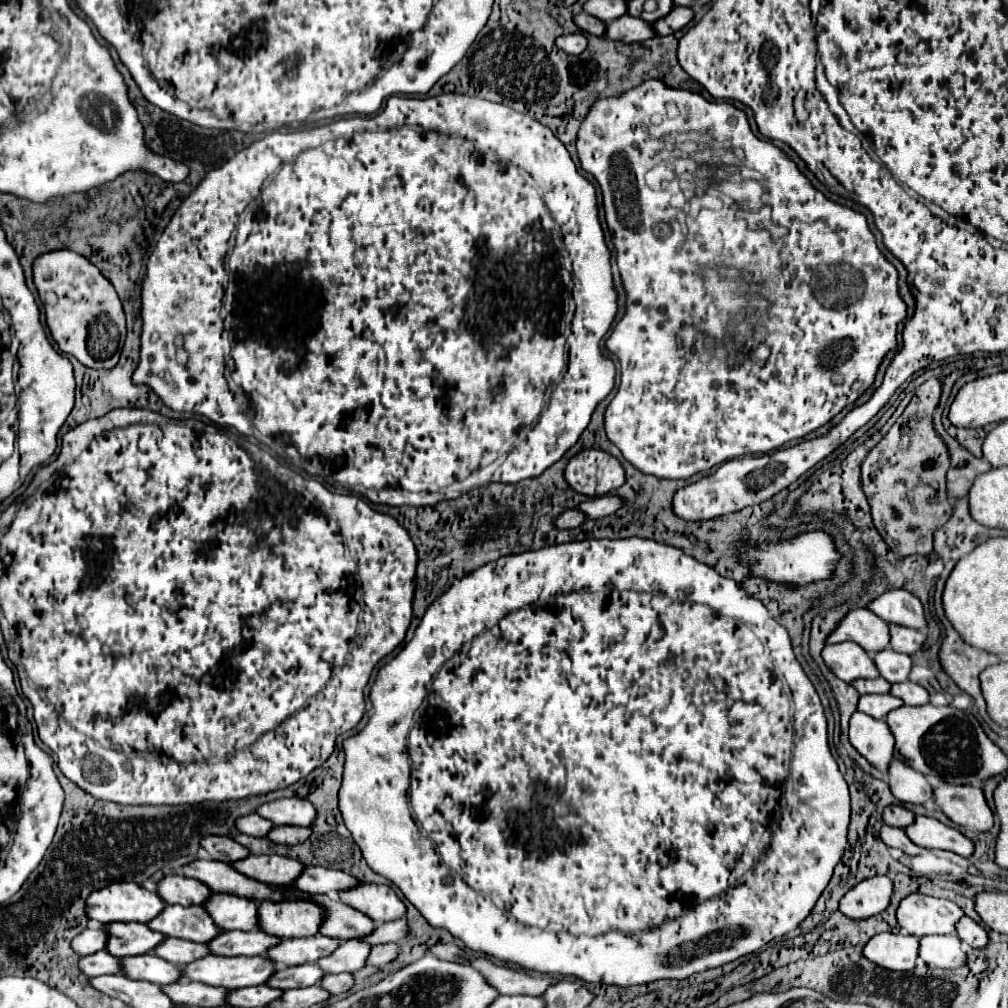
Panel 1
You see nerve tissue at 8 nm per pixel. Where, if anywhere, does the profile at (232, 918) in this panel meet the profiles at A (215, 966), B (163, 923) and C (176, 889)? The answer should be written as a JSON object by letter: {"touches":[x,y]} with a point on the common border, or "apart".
{"A":"apart","B":{"touches":[212,918]},"C":{"touches":[207,899]}}

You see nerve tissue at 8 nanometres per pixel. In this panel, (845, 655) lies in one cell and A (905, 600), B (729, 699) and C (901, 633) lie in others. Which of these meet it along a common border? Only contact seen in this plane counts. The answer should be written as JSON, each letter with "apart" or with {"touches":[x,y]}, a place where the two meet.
{"A":"apart","B":"apart","C":"apart"}

